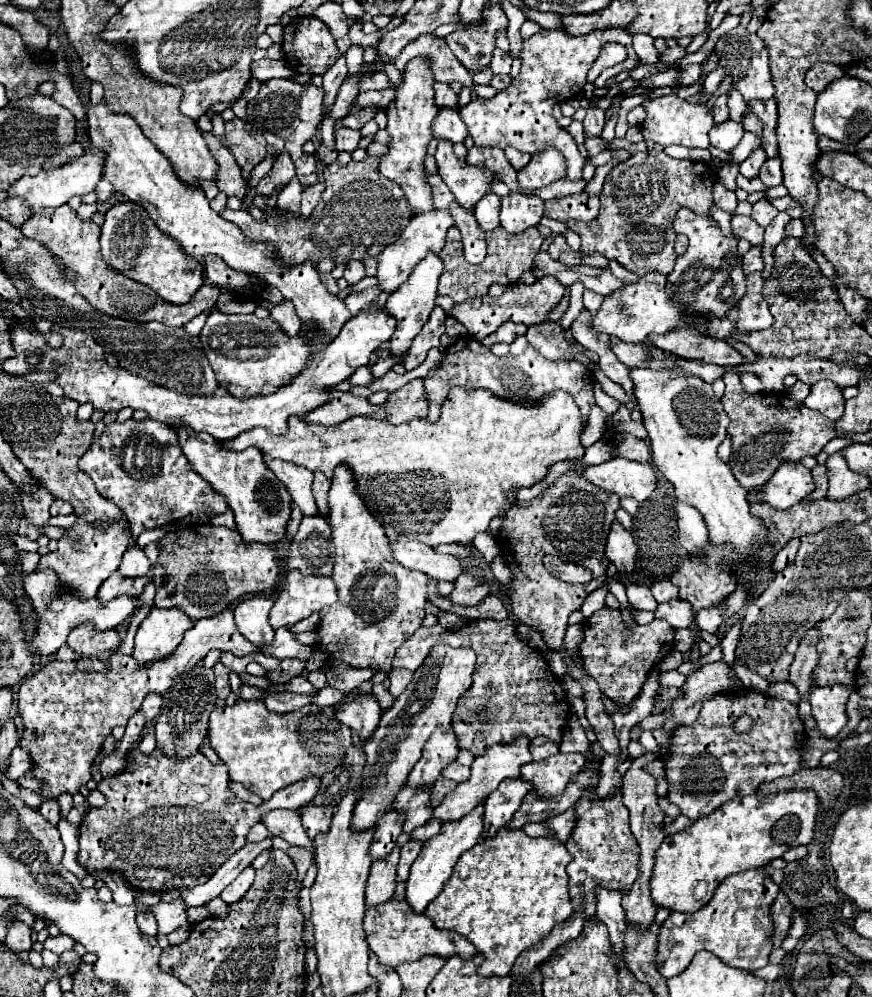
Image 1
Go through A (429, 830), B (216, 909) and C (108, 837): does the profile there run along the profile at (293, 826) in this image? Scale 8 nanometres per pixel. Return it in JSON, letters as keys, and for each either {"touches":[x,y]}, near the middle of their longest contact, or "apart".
{"A":"apart","B":"apart","C":{"touches":[279,808]}}

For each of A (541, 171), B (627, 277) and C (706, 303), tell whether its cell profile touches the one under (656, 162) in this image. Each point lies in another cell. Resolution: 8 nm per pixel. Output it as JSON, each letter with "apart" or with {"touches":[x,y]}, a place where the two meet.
{"A":"apart","B":{"touches":[623,266]},"C":{"touches":[694,212]}}

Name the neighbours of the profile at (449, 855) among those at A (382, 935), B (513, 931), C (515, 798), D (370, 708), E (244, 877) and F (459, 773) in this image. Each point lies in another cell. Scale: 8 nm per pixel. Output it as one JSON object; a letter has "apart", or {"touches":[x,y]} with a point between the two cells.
{"A":{"touches":[411,908]},"B":{"touches":[450,875]},"C":{"touches":[482,823]},"D":"apart","E":"apart","F":"apart"}

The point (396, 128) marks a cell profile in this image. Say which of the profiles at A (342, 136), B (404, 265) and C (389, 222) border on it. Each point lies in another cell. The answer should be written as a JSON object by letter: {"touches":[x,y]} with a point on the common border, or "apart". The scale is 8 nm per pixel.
{"A":"apart","B":{"touches":[423,213]},"C":{"touches":[397,185]}}

